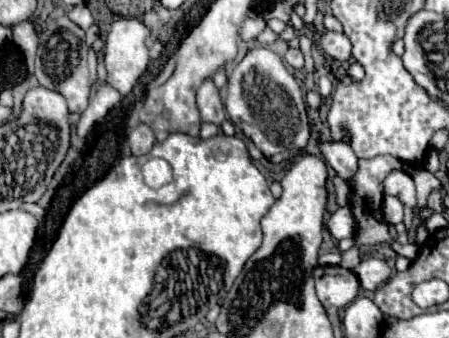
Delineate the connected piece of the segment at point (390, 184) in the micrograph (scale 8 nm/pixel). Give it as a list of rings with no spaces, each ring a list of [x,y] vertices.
[[[391,172],[383,182],[383,192],[397,196],[405,206],[413,208],[417,204],[415,200],[415,184],[409,174],[405,172]]]

